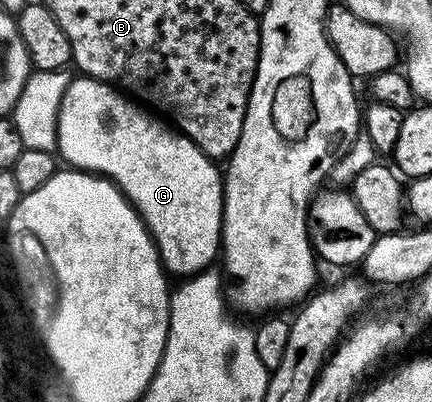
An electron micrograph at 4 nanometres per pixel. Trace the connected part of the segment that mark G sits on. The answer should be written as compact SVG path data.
M89 77L71 78L58 113L56 151L70 162L67 164L71 168L103 176L122 190L126 200L142 216L142 222L150 230L150 236L158 246L162 266L171 276L195 276L209 268L214 263L213 259L220 255L224 175L219 164L207 157L186 135L155 117L149 110L141 109L146 110L111 84Z

